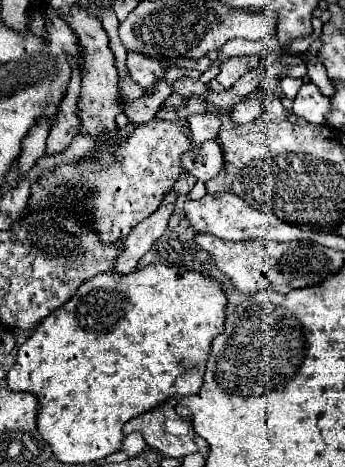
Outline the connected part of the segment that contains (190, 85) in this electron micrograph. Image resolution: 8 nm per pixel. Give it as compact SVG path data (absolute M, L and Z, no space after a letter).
M185 78L185 80L179 80L179 82L175 84L175 88L177 88L179 94L183 94L185 100L189 98L189 94L197 94L197 96L201 96L201 98L205 100L205 90L207 90L207 86L201 84L199 80L189 80L189 78Z

